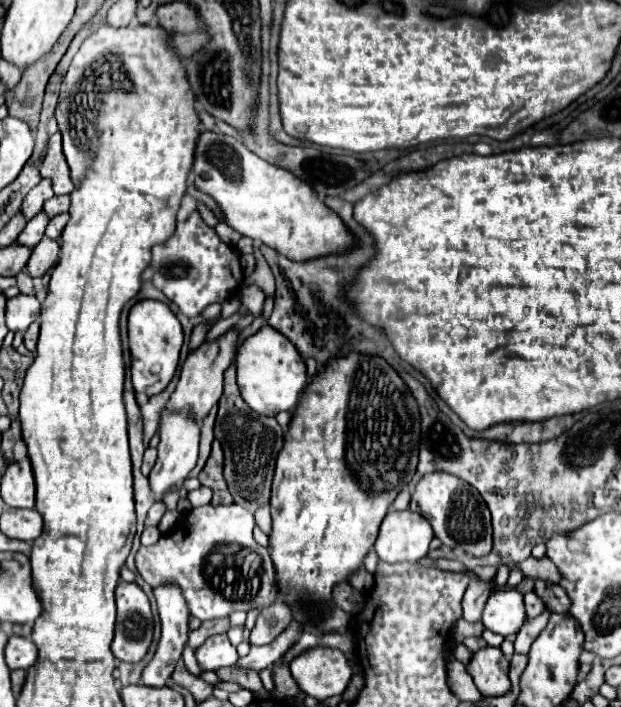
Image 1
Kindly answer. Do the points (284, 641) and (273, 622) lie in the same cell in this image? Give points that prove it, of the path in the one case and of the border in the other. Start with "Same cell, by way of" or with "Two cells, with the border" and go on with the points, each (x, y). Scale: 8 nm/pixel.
Two cells, with the border (252, 646), (263, 646), (269, 644), (270, 642), (273, 642), (292, 623), (292, 620), (295, 617)

